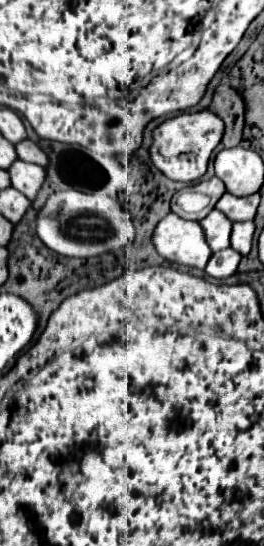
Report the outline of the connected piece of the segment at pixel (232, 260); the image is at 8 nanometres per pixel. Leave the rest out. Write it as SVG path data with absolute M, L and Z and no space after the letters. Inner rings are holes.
M225 248L221 252L215 252L205 268L205 272L213 278L229 278L237 272L237 266L239 266L239 260L241 260L241 254L235 252L233 248Z

